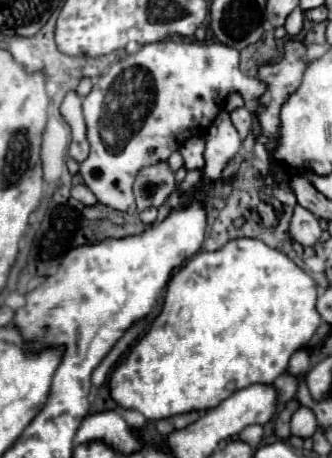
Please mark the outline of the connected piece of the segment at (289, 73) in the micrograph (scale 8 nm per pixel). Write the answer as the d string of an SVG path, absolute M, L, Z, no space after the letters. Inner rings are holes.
M287 39L285 41L285 53L281 55L281 59L273 61L273 63L265 63L259 67L259 73L257 73L257 79L261 83L265 83L265 93L257 99L259 101L259 111L257 111L257 121L259 121L259 127L263 131L267 131L271 137L279 137L279 109L281 105L287 101L289 93L297 91L297 87L301 85L301 77L303 77L303 71L307 69L307 61L303 59L305 57L305 51L307 51L307 45L299 39Z

